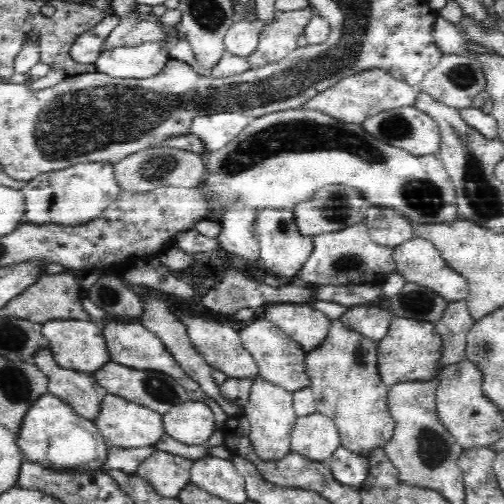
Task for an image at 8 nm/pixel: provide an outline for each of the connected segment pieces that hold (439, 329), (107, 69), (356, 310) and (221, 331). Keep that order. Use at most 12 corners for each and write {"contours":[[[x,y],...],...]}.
{"contours":[[[467,302],[449,303],[435,323],[440,370],[466,360],[474,324]],[[160,41],[103,50],[95,70],[148,78],[171,59]],[[349,307],[339,321],[378,342],[386,336],[390,310]],[[176,312],[194,348],[230,378],[258,377],[238,330]]]}

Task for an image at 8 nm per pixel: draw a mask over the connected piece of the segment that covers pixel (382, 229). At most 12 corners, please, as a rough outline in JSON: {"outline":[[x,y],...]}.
{"outline":[[372,206],[366,216],[371,240],[395,247],[410,240],[413,225],[396,210]]}

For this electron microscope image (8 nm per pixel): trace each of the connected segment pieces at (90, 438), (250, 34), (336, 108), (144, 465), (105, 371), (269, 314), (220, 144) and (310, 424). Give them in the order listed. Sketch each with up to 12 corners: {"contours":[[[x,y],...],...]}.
{"contours":[[[51,393],[16,435],[26,461],[99,470],[98,427]],[[236,19],[225,50],[250,56],[258,48],[258,19]],[[385,70],[352,74],[302,107],[364,123],[414,104],[417,87]],[[156,450],[134,473],[164,498],[191,483],[193,460]],[[111,360],[92,375],[108,393],[160,414],[189,400],[175,378]],[[272,303],[260,315],[307,353],[331,319],[306,303]],[[224,111],[194,118],[190,131],[214,153],[251,119]],[[316,412],[296,419],[291,451],[325,462],[339,430]]]}

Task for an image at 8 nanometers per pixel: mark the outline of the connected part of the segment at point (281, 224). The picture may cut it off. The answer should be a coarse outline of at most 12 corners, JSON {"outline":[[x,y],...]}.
{"outline":[[268,207],[255,221],[268,272],[291,277],[313,252],[293,209]]}

